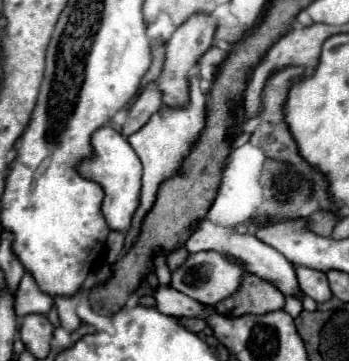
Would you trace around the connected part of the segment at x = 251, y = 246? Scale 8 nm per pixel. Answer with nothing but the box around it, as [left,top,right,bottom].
[185,220,301,298]

